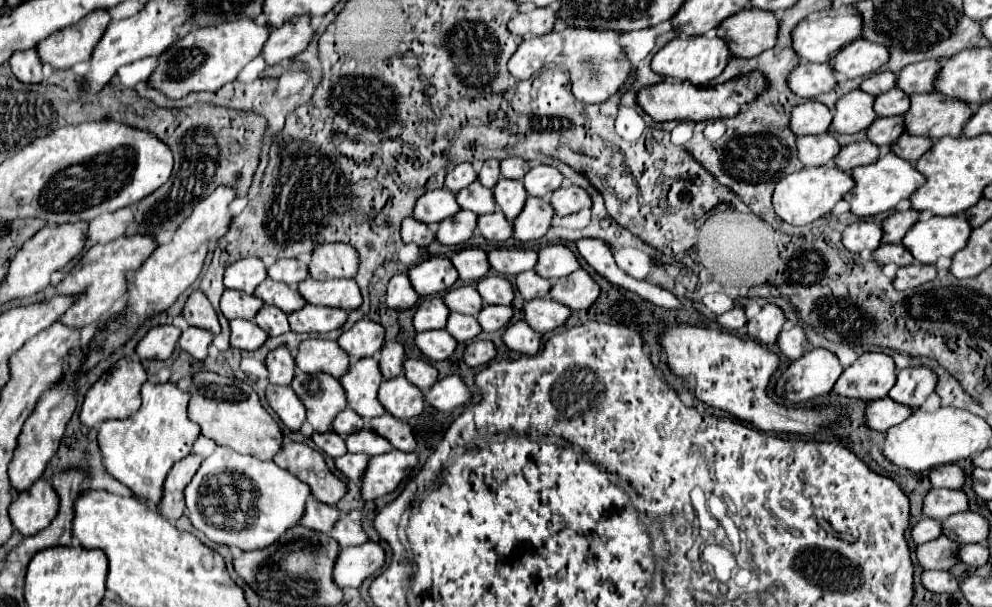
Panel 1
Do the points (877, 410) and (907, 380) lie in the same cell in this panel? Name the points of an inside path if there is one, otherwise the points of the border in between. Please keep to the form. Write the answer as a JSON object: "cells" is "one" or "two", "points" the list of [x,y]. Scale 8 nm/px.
{"cells":"two","points":[[889,396],[894,401],[897,401],[902,405],[907,405],[908,407],[917,410]]}

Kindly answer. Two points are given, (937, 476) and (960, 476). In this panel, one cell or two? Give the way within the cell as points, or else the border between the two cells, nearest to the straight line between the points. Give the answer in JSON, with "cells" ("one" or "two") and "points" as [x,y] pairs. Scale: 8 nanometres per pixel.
{"cells":"one","points":[[948,477]]}

